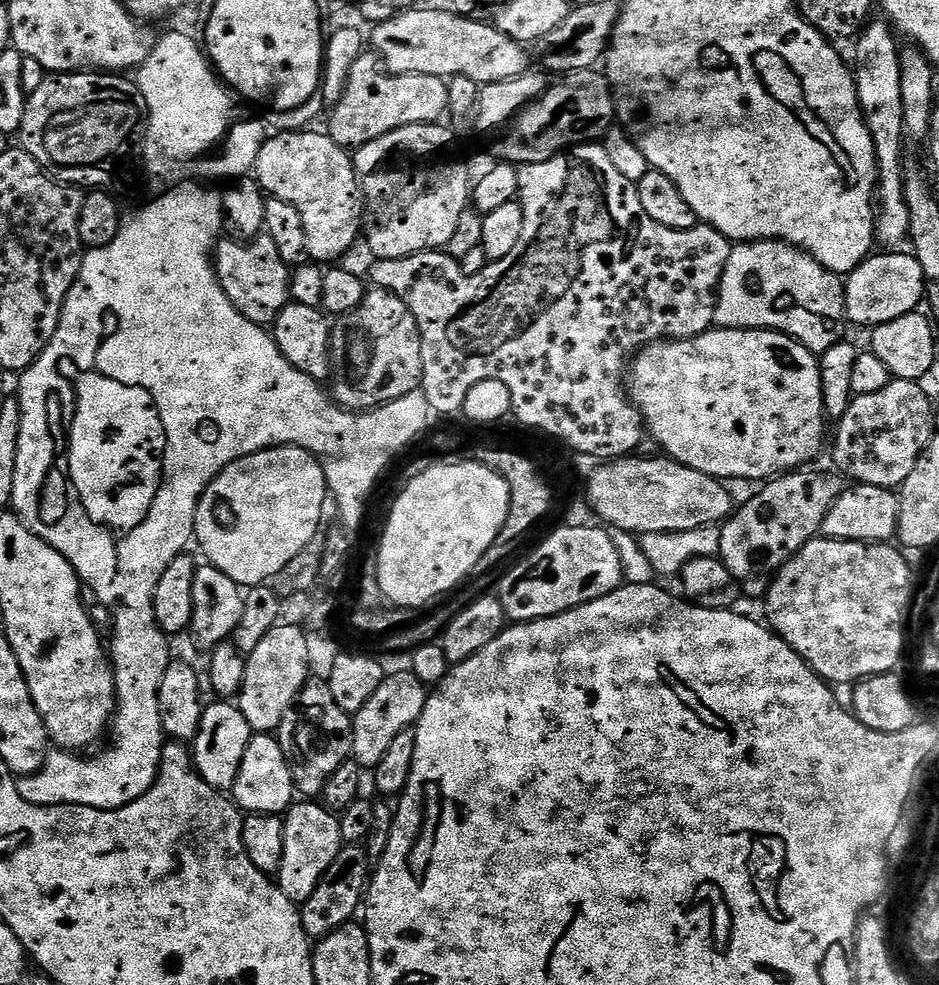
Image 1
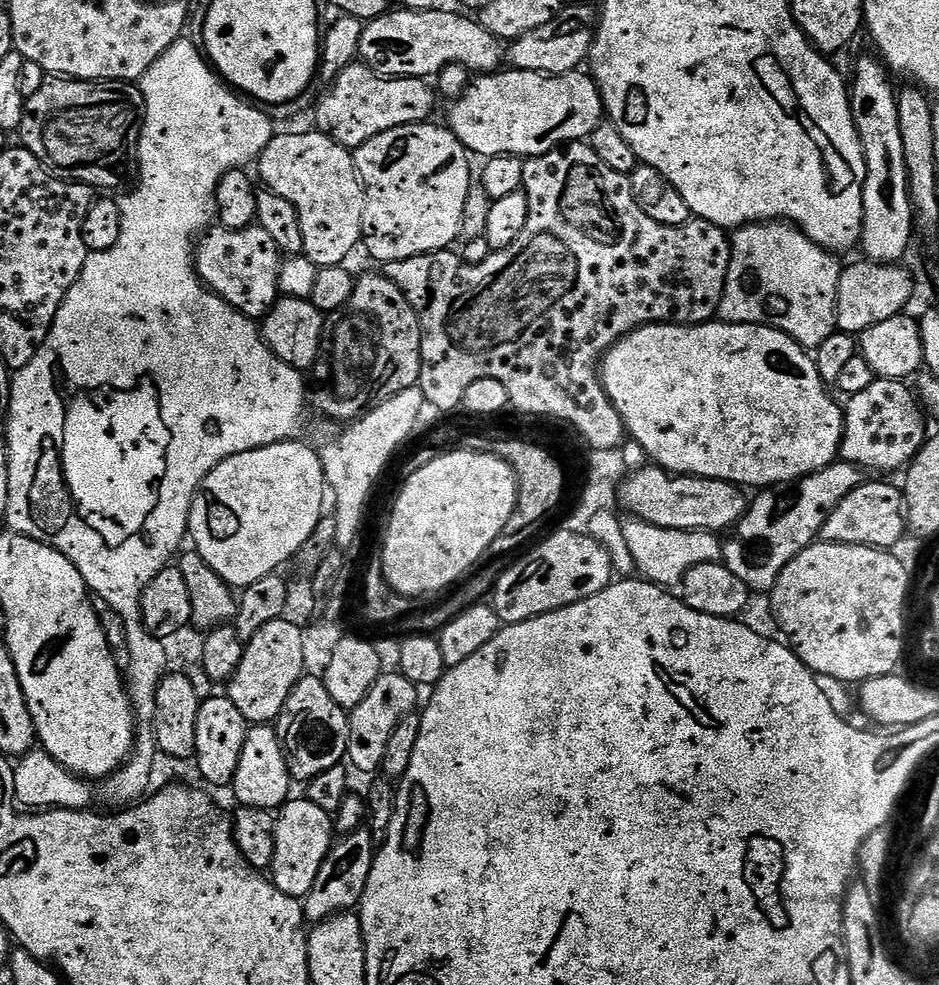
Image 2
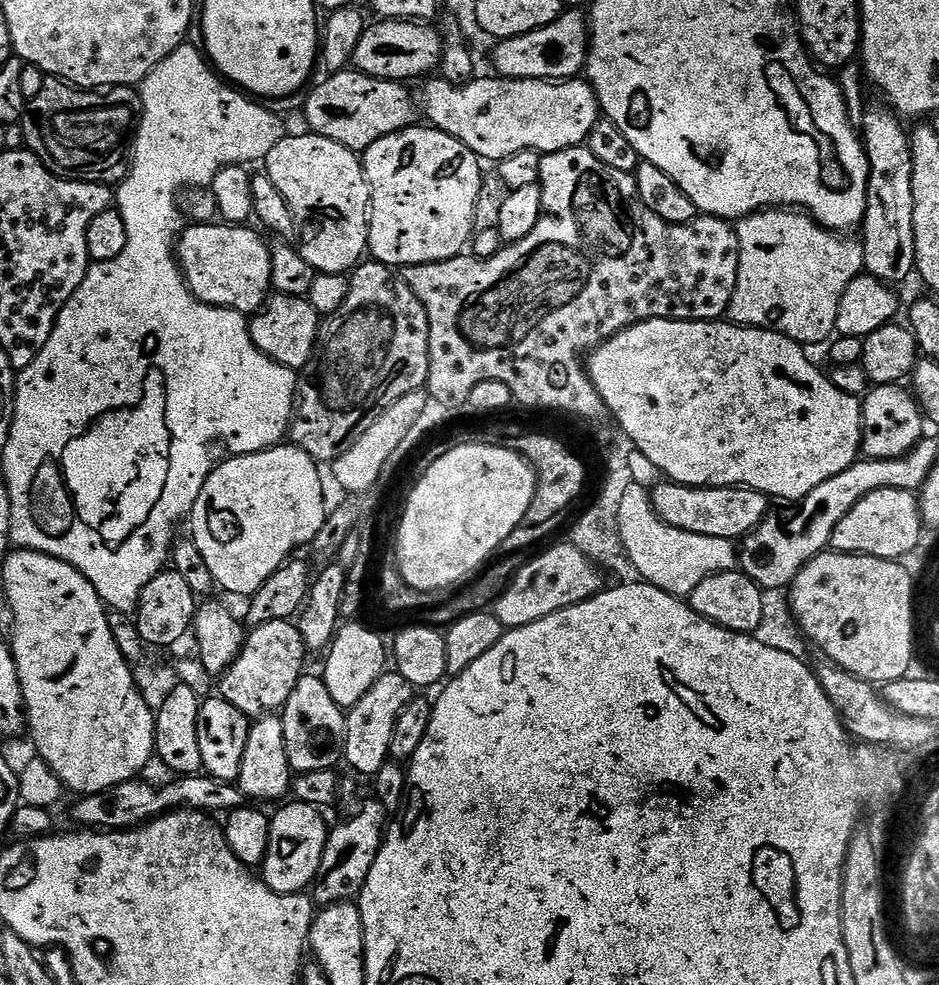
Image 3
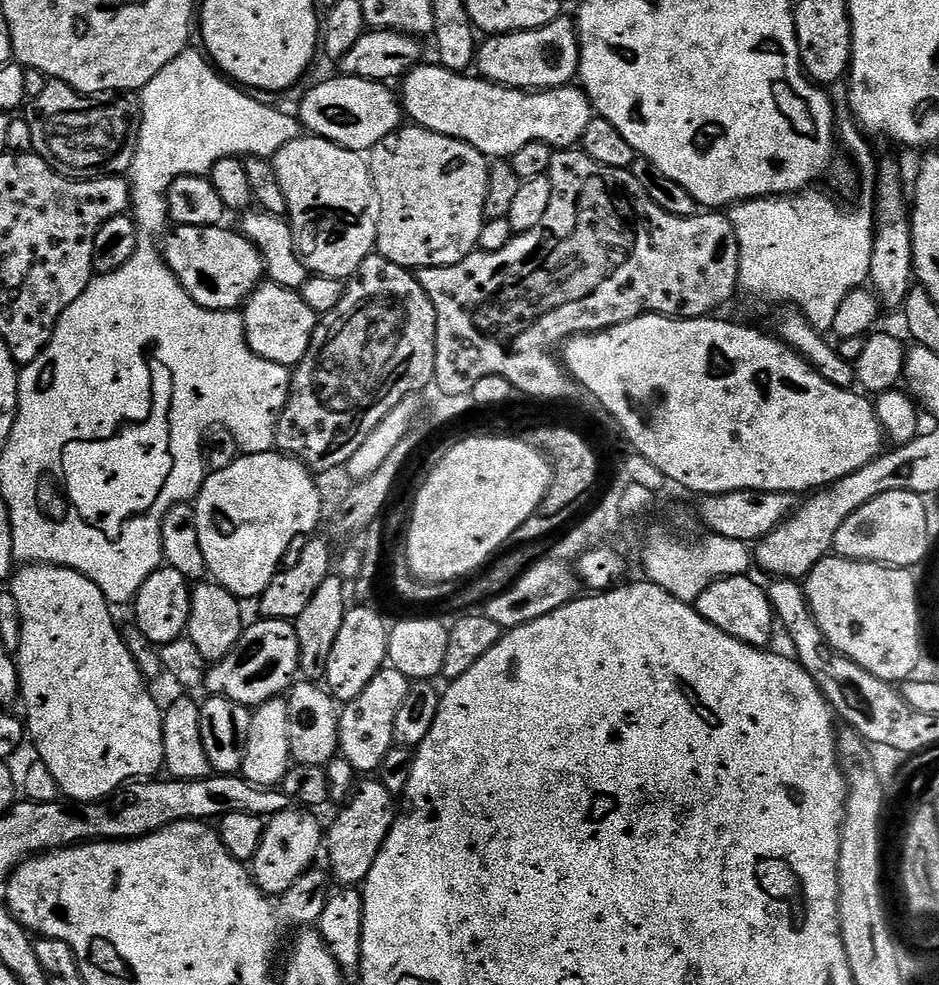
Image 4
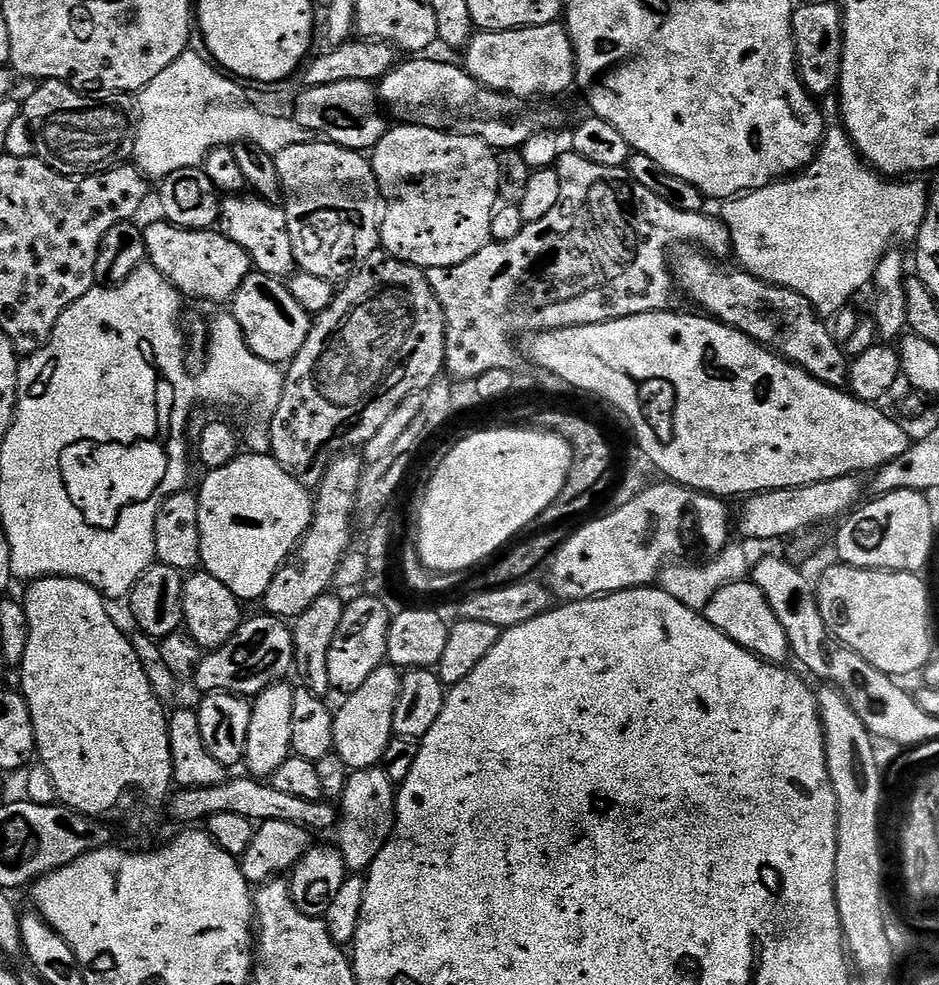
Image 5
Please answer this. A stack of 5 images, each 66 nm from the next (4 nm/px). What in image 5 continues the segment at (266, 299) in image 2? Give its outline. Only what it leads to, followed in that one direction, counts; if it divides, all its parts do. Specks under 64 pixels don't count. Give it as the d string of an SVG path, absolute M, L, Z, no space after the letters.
M164 218L158 220L157 224L144 228L147 263L153 264L158 274L180 291L181 297L193 296L196 300L227 305L236 295L238 286L242 286L254 270L250 254L236 242L230 242L223 231L180 228Z

